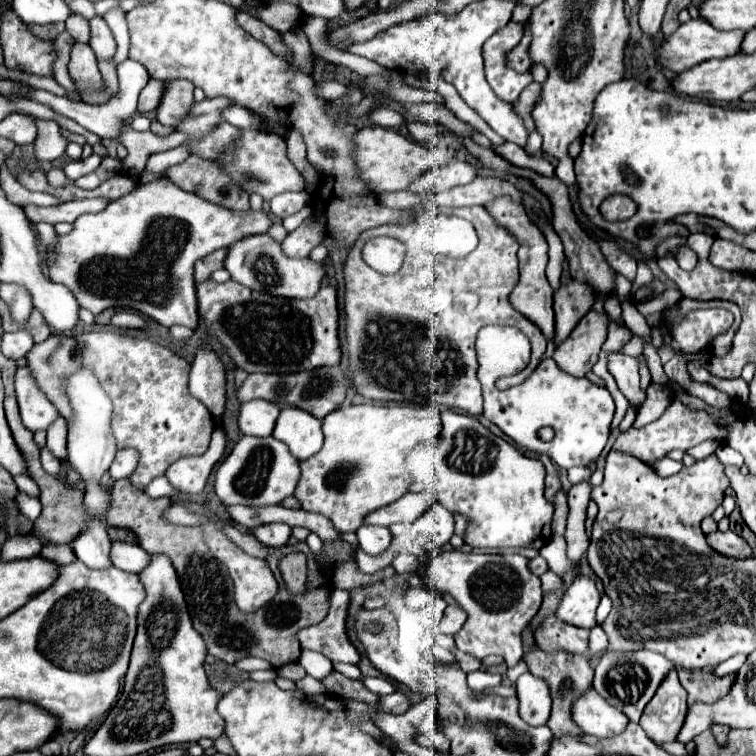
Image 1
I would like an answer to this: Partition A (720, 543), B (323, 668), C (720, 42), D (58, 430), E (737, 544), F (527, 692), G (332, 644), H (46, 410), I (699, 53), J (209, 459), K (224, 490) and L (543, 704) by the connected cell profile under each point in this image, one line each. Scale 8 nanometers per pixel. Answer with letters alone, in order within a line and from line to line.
A E
B
C I
D
F L
G
H
J
K

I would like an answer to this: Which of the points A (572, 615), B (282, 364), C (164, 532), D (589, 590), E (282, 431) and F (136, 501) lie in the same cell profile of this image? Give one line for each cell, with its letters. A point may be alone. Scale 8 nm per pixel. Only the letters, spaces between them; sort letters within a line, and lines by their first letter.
A D
B
C F
E

